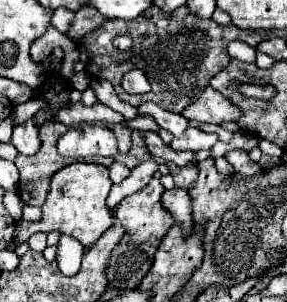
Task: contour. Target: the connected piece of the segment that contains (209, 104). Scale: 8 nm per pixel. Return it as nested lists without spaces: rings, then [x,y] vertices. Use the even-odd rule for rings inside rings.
[[[207,85],[203,89],[201,97],[197,97],[193,103],[189,103],[181,115],[187,119],[201,121],[201,123],[221,125],[223,121],[235,121],[239,111],[225,95],[221,95],[211,85]]]

